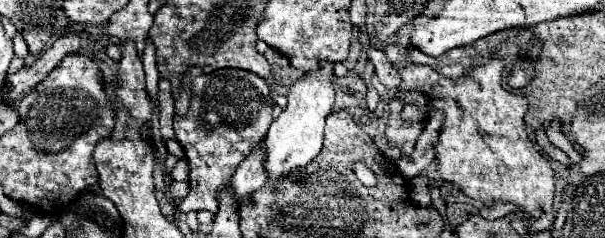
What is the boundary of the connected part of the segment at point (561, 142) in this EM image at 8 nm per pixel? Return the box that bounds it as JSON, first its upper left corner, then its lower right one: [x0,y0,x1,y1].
[546,119,581,164]

